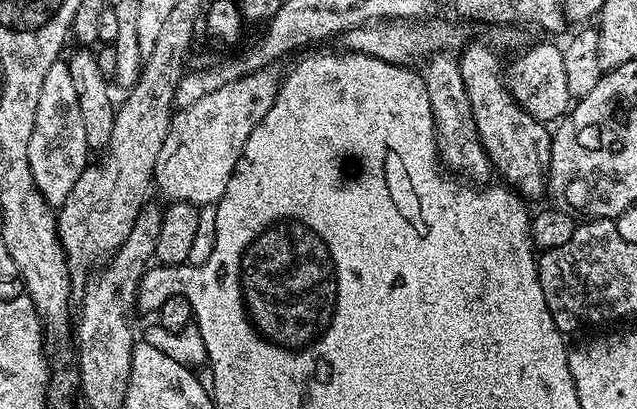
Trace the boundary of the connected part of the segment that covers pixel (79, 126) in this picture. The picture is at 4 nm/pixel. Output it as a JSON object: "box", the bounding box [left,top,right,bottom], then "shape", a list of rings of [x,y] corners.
{"box":[27,60,90,208],"shape":[[[58,60],[51,64],[43,80],[35,128],[31,128],[31,140],[27,144],[27,160],[39,192],[54,208],[60,208],[63,200],[67,200],[71,188],[75,188],[75,180],[79,180],[85,167],[90,165],[87,131],[83,128],[83,116],[79,116],[79,100],[75,97],[75,83],[71,81],[68,61]]]}

